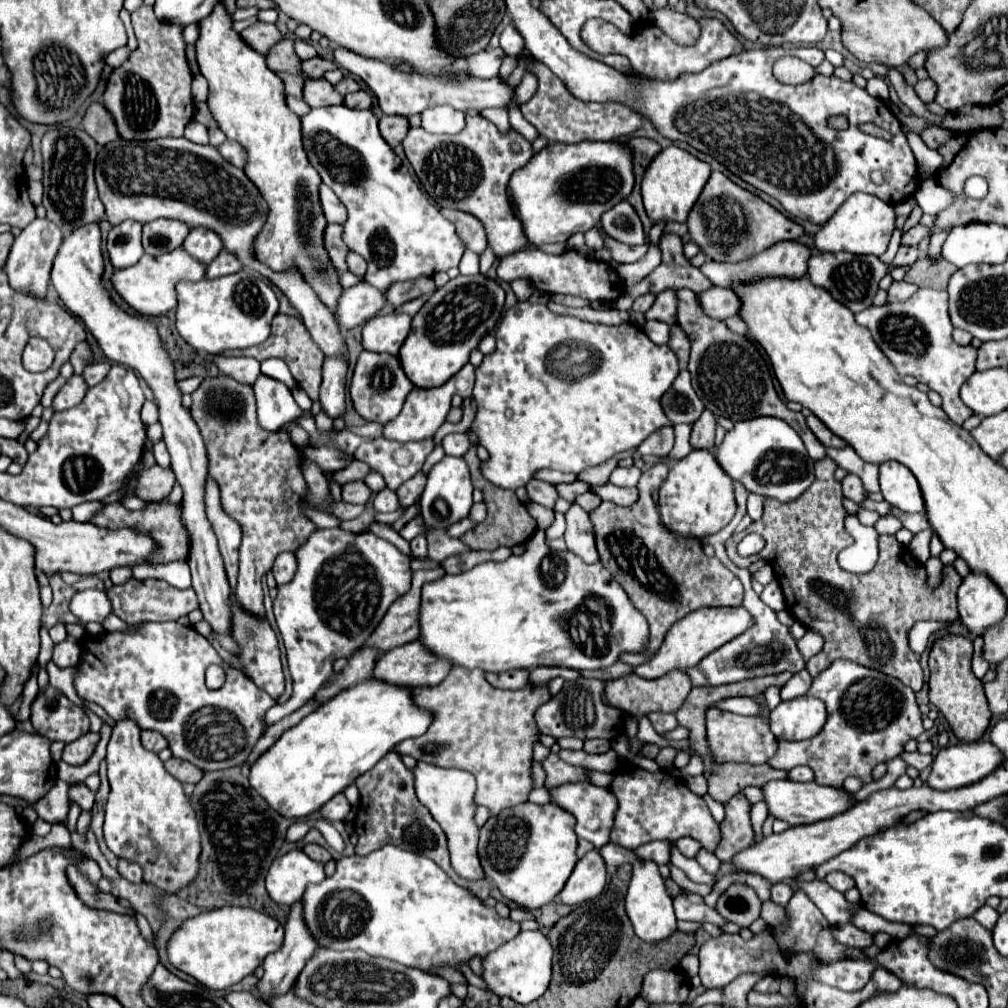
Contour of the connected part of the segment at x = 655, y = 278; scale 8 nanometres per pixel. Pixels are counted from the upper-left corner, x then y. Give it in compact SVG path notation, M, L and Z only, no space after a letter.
M677 235L661 237L663 263L651 271L643 281L629 287L617 300L616 308L622 311L631 310L635 297L645 293L661 293L665 289L691 289L703 293L713 287L713 283L683 257L683 243Z

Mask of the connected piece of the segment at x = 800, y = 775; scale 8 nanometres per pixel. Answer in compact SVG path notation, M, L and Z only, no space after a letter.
M795 767L789 771L787 775L789 781L799 781L799 783L805 783L805 781L813 781L813 771L809 767Z

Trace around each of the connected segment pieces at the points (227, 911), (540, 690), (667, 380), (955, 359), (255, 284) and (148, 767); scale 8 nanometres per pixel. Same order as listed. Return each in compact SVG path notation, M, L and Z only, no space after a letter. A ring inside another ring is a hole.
M221 907L187 919L167 941L167 959L179 971L195 977L213 991L227 991L251 975L263 959L283 943L283 927L269 915L253 909Z
M453 667L439 685L413 689L413 699L419 707L433 711L435 719L425 735L397 745L397 753L439 767L457 767L473 773L477 779L475 805L487 807L491 815L527 801L535 787L531 765L533 745L539 741L533 713L551 699L547 685L537 687L527 681L523 689L503 691L489 685L481 669L469 671L465 667Z
M523 301L503 315L495 337L497 349L485 355L477 367L473 391L477 415L471 425L479 443L491 455L489 463L481 465L481 471L493 485L515 491L525 487L541 469L579 475L583 469L595 467L615 453L639 447L651 433L671 425L661 407L661 397L679 375L677 355L667 345L655 345L635 323L609 327L571 315L555 315L547 305ZM579 345L581 361L569 359L569 353L579 351Z
M919 289L913 297L901 303L887 303L881 307L867 307L855 315L855 321L867 327L895 365L899 375L913 375L919 383L925 383L929 389L937 391L943 399L943 411L957 425L963 425L965 419L975 415L959 397L959 387L975 373L977 349L961 347L951 339L953 325L947 311L947 291L937 289Z
M253 269L219 279L201 279L197 283L177 283L179 305L177 305L177 331L197 351L223 353L235 349L247 349L261 345L271 333L271 319L277 315L275 293L257 277ZM243 285L243 297L237 301L237 287Z
M119 721L107 745L109 799L105 805L103 835L107 847L119 857L141 865L143 881L165 893L189 887L199 873L201 835L195 811L181 783L171 777L161 759L141 745L135 721Z

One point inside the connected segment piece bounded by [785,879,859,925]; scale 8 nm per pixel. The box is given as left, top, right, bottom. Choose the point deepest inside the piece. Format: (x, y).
(831, 903)

